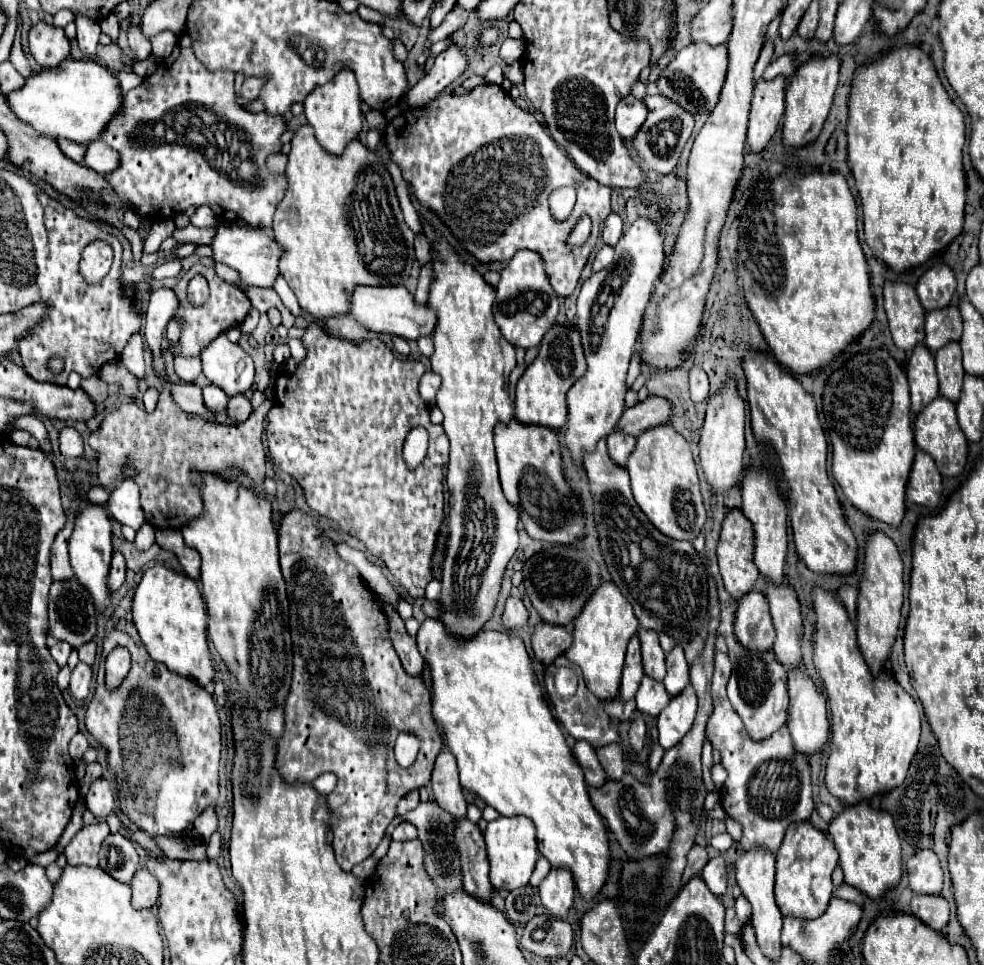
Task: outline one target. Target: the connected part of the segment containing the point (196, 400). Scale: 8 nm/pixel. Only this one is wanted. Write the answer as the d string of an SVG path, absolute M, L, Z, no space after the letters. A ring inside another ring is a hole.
M174 384L174 400L178 400L178 406L182 406L182 410L202 416L206 422L218 422L216 414L206 408L202 400L202 388L196 384Z

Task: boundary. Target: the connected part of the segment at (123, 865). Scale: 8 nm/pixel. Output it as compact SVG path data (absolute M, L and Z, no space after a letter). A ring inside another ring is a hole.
M110 834L102 842L100 868L118 882L128 884L134 878L136 870L140 868L140 860L134 844L122 834Z

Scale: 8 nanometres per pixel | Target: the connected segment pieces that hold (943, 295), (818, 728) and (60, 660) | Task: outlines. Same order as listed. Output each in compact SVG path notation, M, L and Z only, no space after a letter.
M938 264L924 272L916 286L916 292L928 312L946 308L956 296L956 276L946 264Z
M794 668L788 672L788 694L790 694L790 706L788 706L788 728L794 740L794 746L798 752L806 754L808 758L822 750L822 746L828 742L828 718L826 718L826 698L822 690L812 682L810 674L804 668Z
M56 642L56 644L50 648L50 654L52 654L52 658L56 660L58 666L66 666L66 660L68 660L70 652L72 652L72 646L66 644L66 642Z

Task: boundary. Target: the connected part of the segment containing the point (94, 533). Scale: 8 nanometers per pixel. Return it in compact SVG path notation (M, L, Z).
M88 504L84 506L74 522L74 532L70 536L70 562L74 568L74 574L82 586L88 588L96 602L96 610L104 610L110 602L110 592L106 588L106 578L110 570L110 558L112 558L112 524L110 516L102 506Z

